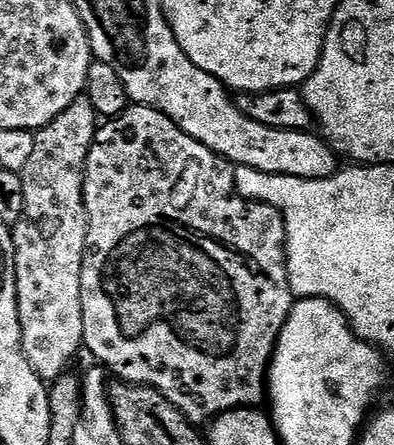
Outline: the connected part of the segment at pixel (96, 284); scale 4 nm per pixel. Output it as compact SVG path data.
M134 104L120 115L107 119L94 135L84 174L84 202L88 214L88 242L80 274L80 302L84 314L82 342L85 351L95 356L99 365L114 372L119 381L149 384L163 392L191 421L209 421L232 408L248 408L263 403L268 392L270 361L278 345L284 322L294 309L295 294L290 289L290 270L286 264L286 220L270 204L247 200L236 191L235 169L230 161L192 138L159 108Z

